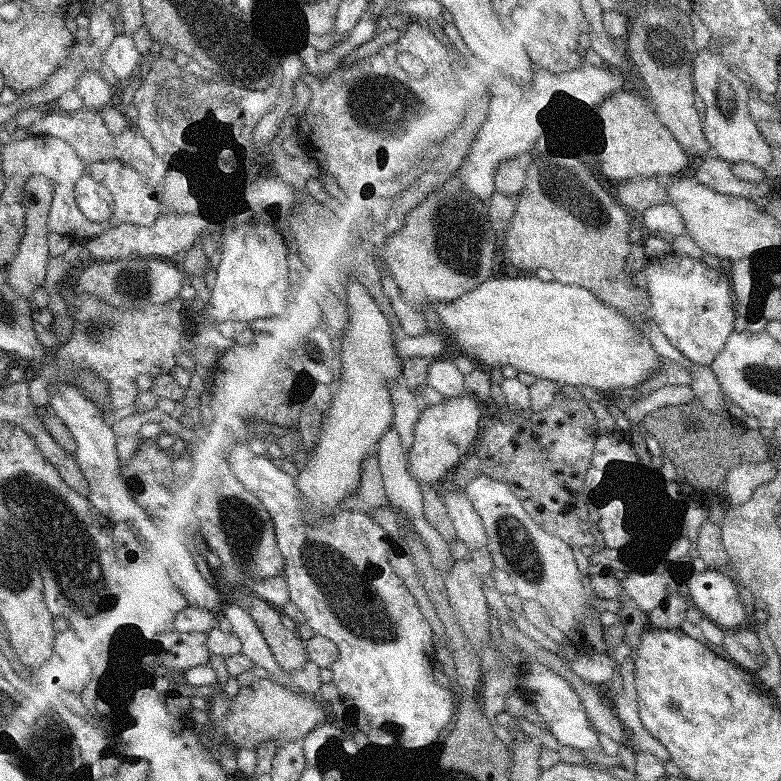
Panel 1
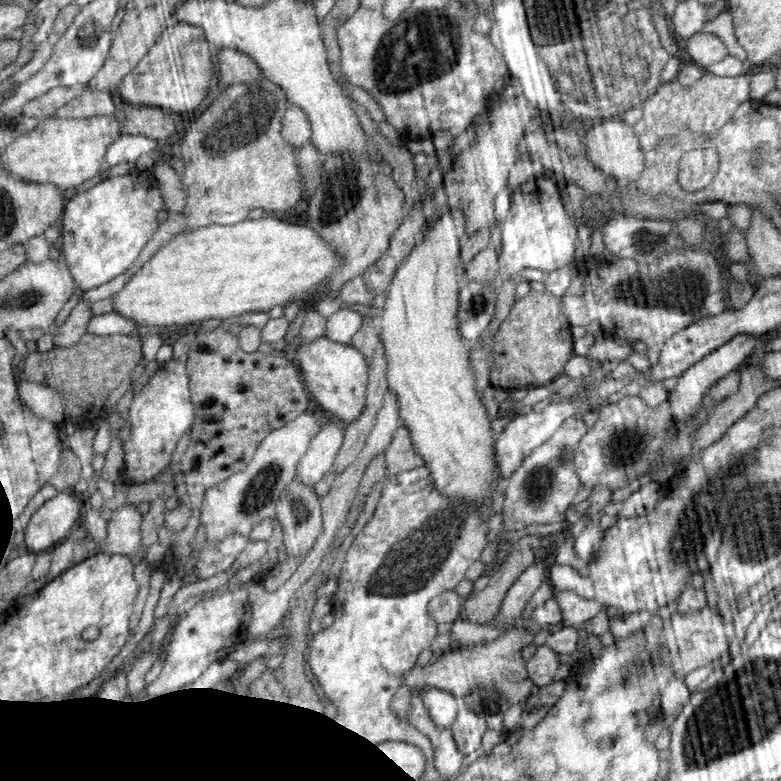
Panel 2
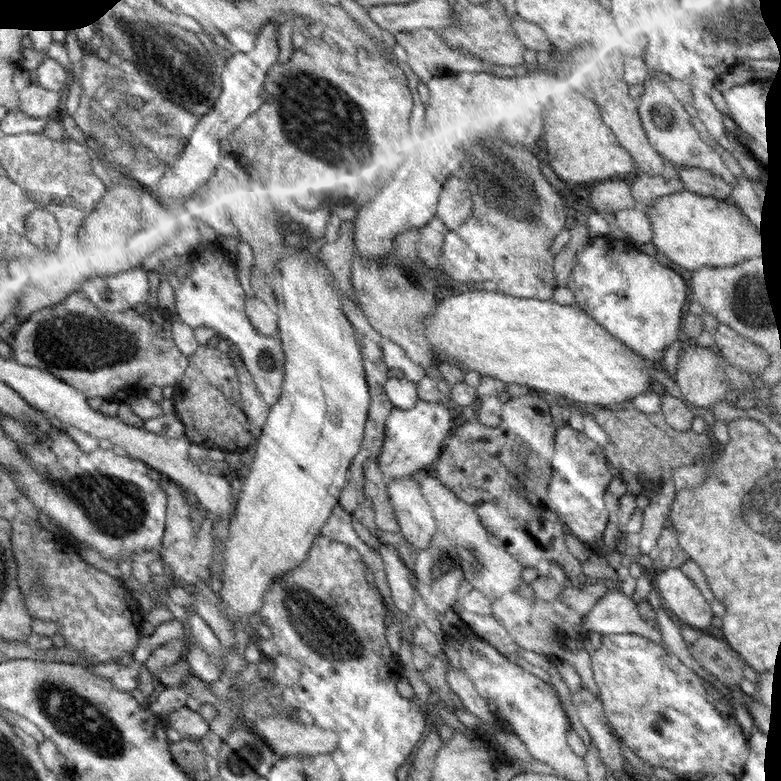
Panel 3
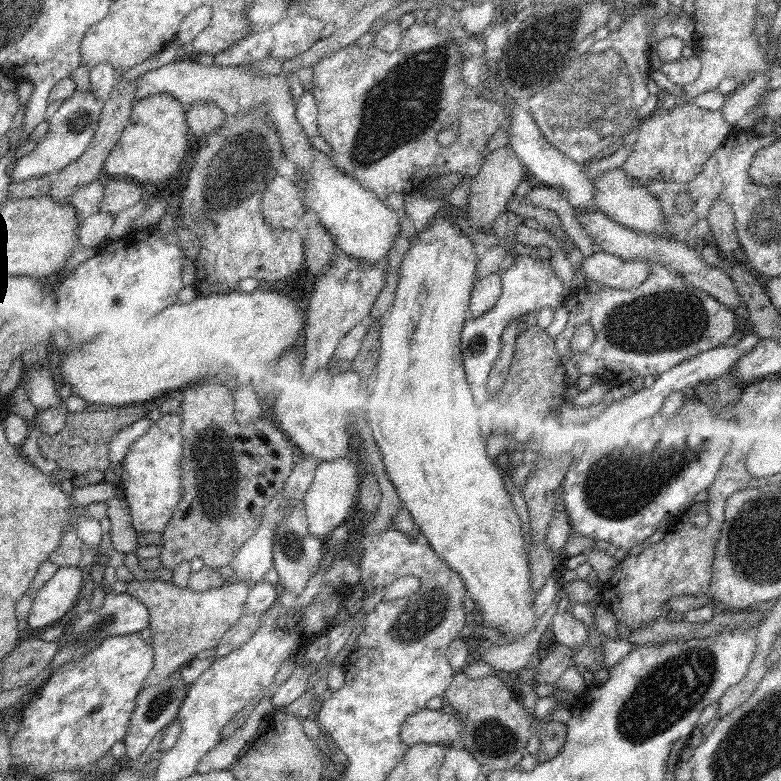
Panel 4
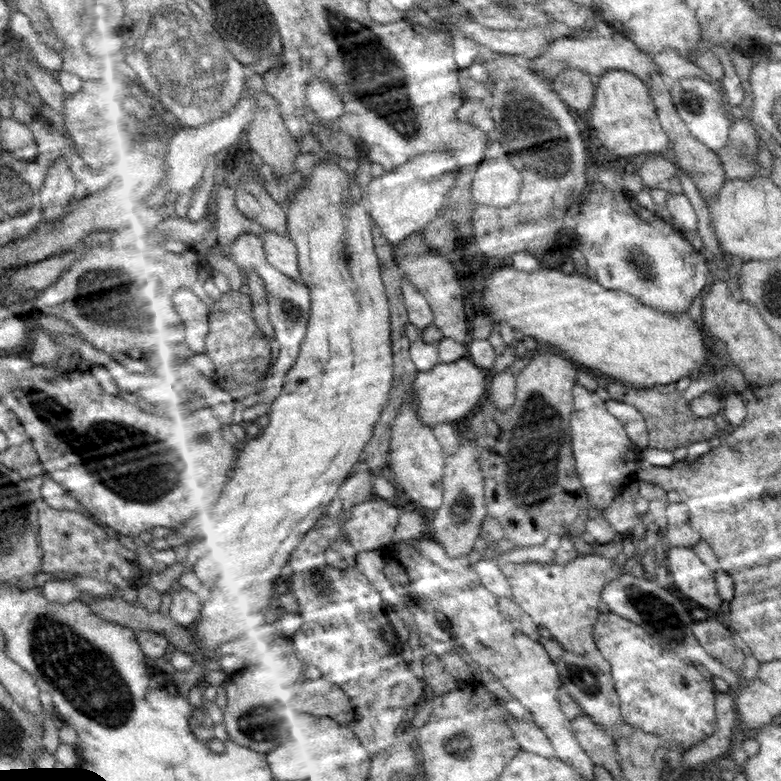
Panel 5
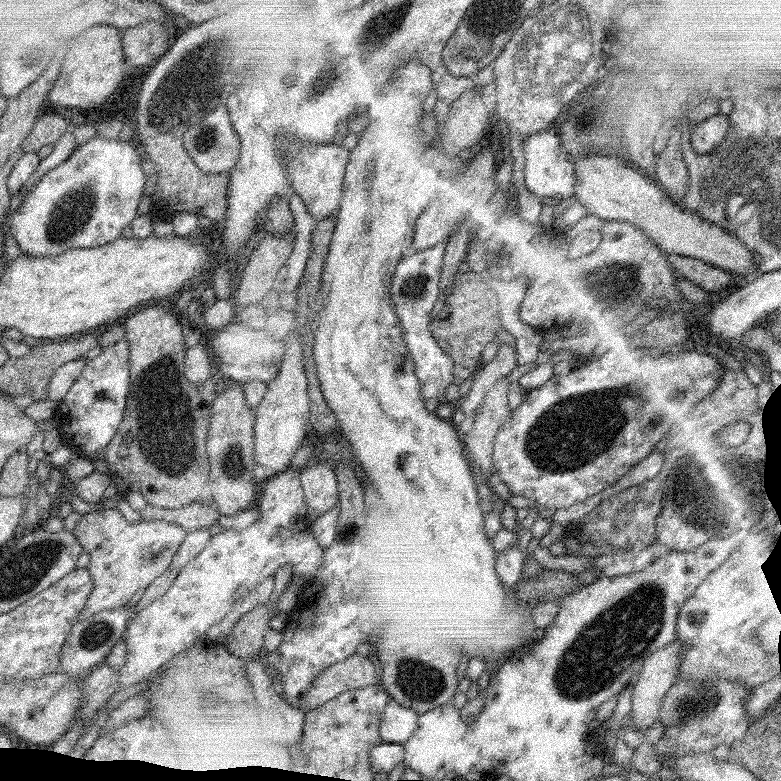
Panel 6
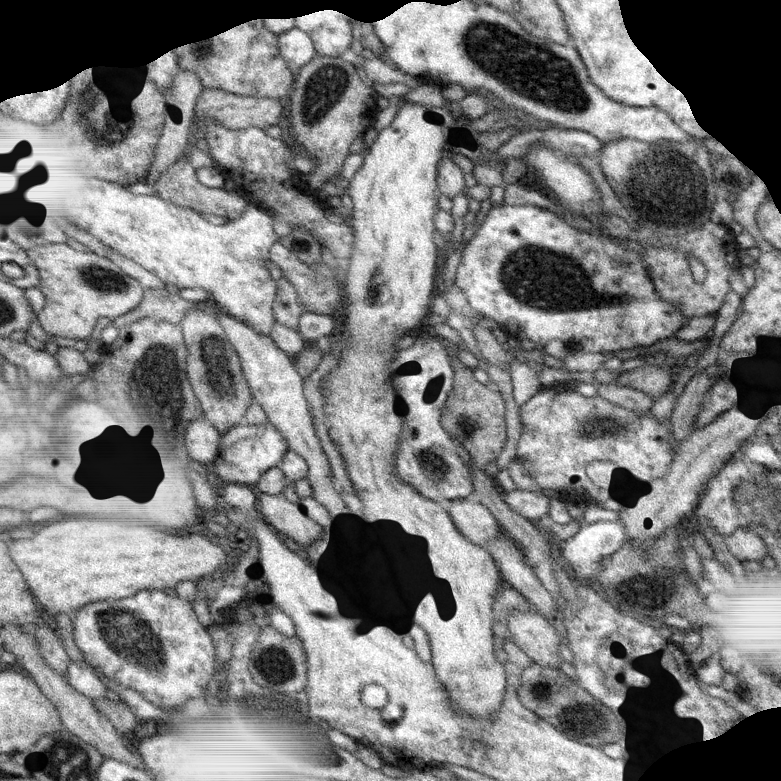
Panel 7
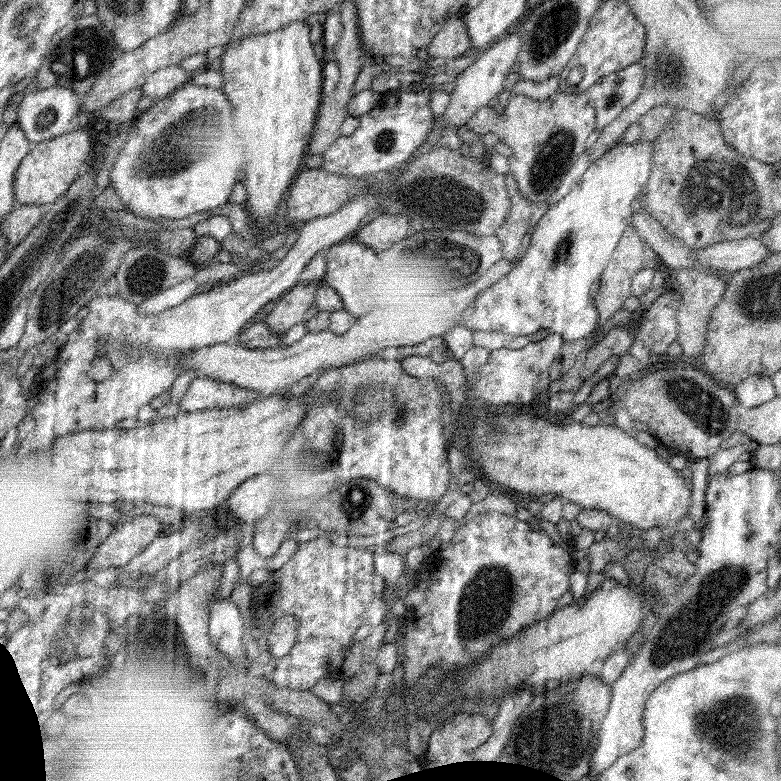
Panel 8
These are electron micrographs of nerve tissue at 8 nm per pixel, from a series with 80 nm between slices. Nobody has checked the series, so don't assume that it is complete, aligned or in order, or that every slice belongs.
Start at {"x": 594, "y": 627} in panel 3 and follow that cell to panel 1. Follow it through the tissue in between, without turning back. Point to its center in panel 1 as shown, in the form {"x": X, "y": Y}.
{"x": 649, "y": 590}

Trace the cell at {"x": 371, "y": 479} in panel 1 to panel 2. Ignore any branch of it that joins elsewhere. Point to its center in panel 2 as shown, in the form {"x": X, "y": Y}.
{"x": 399, "y": 457}

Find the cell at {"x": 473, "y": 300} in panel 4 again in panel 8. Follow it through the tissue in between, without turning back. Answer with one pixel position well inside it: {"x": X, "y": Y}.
{"x": 250, "y": 499}

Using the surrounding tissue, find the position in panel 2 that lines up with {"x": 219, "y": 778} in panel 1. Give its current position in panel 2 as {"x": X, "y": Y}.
{"x": 538, "y": 741}

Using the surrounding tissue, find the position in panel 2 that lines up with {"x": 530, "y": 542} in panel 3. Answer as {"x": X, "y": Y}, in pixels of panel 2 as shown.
{"x": 207, "y": 470}

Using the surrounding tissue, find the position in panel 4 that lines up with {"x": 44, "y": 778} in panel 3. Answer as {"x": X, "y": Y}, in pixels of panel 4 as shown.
{"x": 701, "y": 755}

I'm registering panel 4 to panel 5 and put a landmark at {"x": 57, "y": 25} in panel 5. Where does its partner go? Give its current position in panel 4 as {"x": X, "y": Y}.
{"x": 725, "y": 47}

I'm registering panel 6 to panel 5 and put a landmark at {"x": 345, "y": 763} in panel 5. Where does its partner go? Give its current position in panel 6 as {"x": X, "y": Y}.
{"x": 330, "y": 736}

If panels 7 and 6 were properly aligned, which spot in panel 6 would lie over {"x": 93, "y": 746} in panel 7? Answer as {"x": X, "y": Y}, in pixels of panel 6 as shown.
{"x": 6, "y": 114}

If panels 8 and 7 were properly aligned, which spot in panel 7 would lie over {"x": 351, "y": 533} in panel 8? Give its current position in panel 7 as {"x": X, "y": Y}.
{"x": 499, "y": 423}

